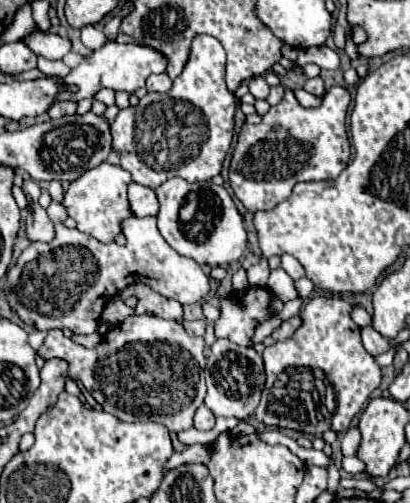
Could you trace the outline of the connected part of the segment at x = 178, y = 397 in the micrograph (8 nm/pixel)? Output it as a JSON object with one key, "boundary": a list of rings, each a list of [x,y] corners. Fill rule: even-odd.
{"boundary":[[[144,314],[144,316],[130,316],[124,322],[112,326],[96,348],[84,348],[74,340],[66,338],[62,330],[50,330],[44,344],[36,350],[36,354],[44,360],[50,358],[66,360],[68,380],[82,382],[84,388],[94,396],[94,400],[108,414],[114,414],[122,422],[158,422],[166,426],[168,432],[180,432],[192,428],[194,412],[204,402],[206,394],[204,348],[206,348],[204,338],[188,336],[178,322],[164,318],[150,318]]]}

